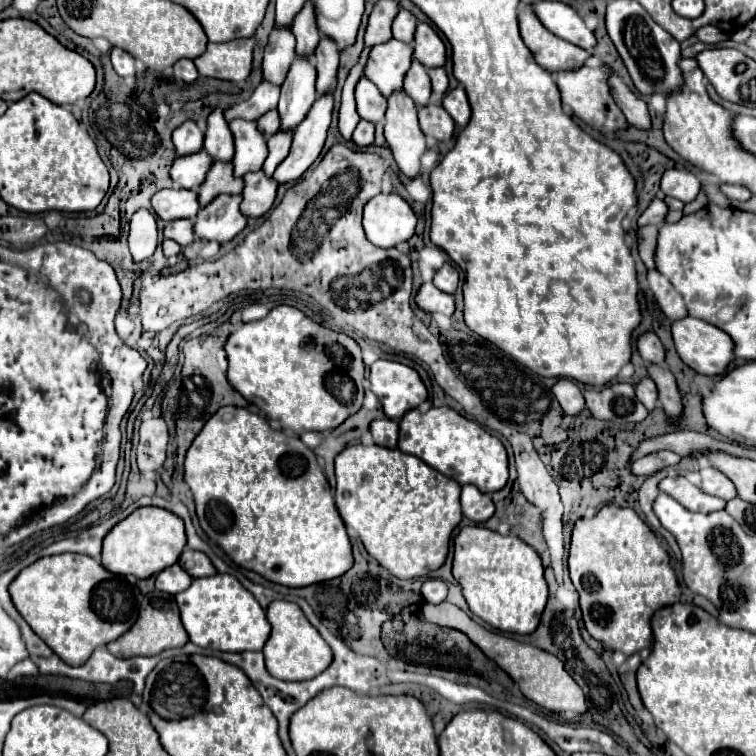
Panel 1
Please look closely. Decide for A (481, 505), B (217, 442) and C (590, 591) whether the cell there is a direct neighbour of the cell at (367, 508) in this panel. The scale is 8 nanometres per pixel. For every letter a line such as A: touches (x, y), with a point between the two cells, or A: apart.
A: touches (460, 502)
B: touches (339, 515)
C: apart

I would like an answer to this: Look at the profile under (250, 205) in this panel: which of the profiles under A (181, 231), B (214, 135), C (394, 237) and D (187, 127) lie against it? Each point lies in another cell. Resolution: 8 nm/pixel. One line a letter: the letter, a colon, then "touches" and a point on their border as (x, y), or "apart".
A: apart
B: apart
C: apart
D: apart

